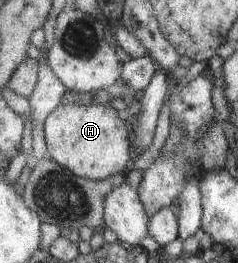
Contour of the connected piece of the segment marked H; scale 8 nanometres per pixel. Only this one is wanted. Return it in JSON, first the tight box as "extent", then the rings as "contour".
{"extent":[44,104,132,180],"contour":[[[60,104],[45,119],[44,137],[47,155],[70,169],[76,176],[88,180],[104,180],[126,173],[132,167],[130,130],[124,121],[125,113],[109,104]]]}

